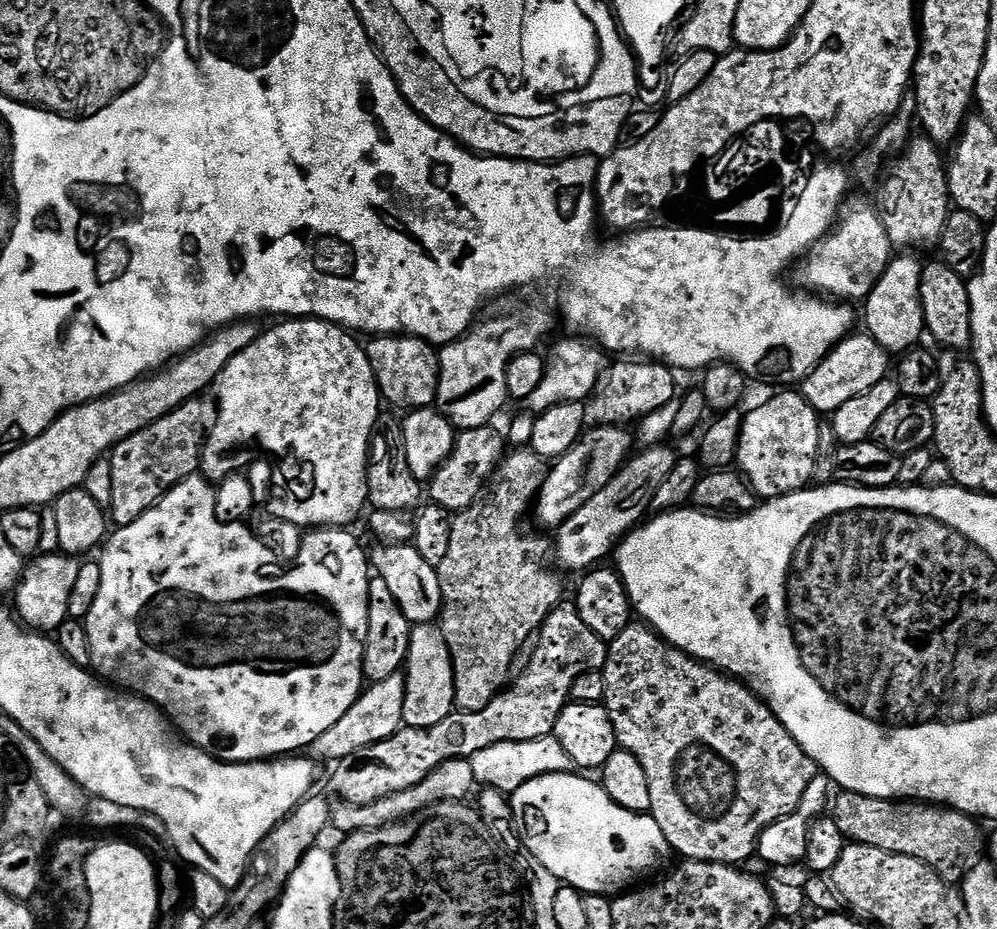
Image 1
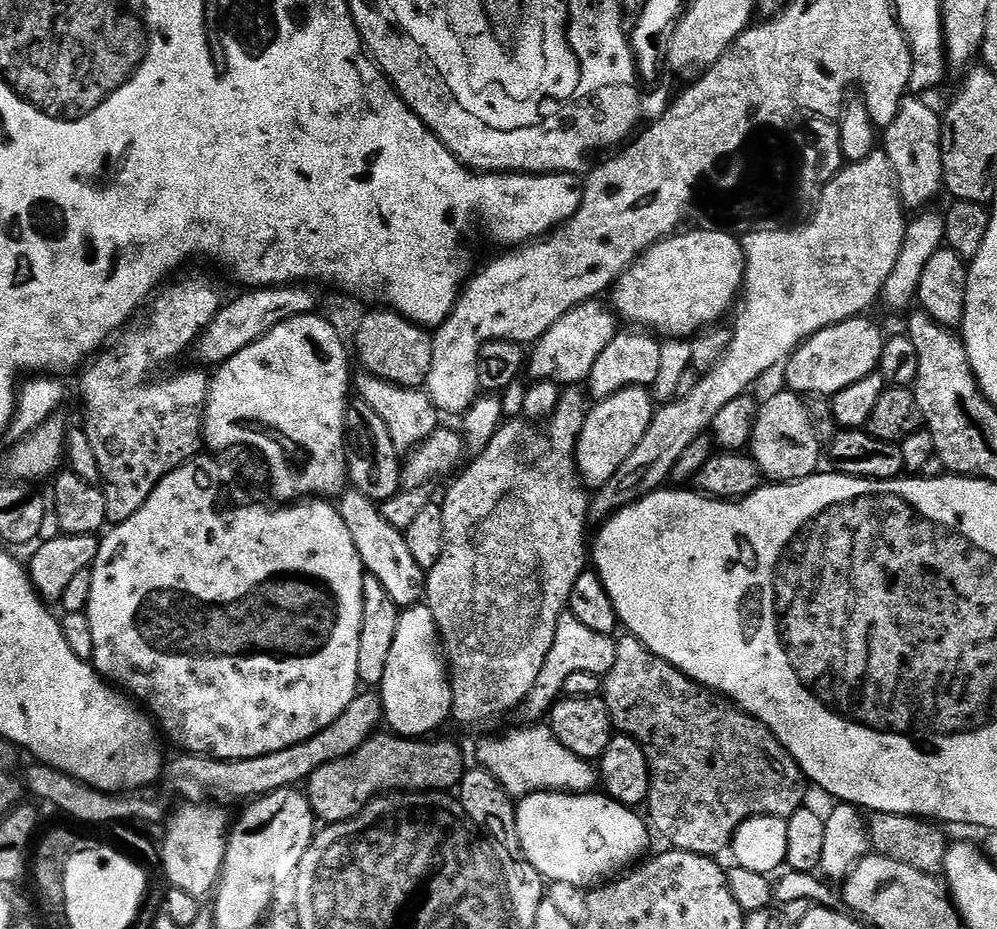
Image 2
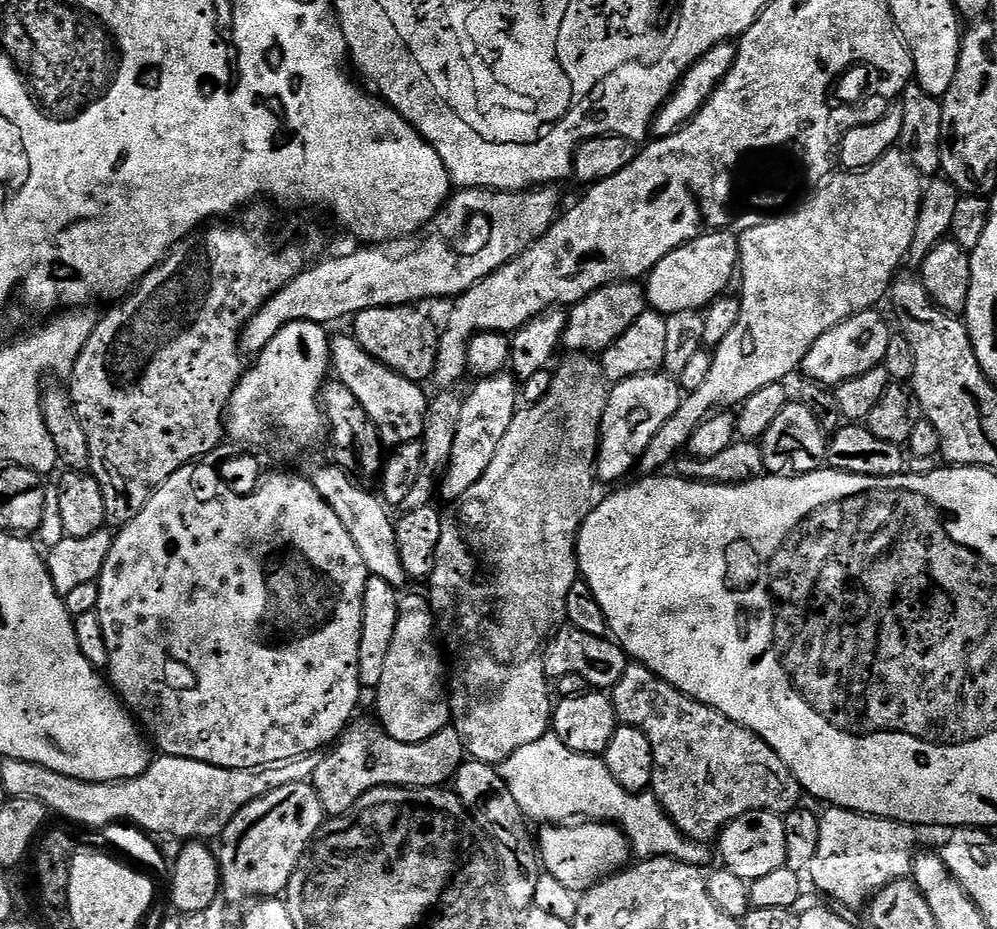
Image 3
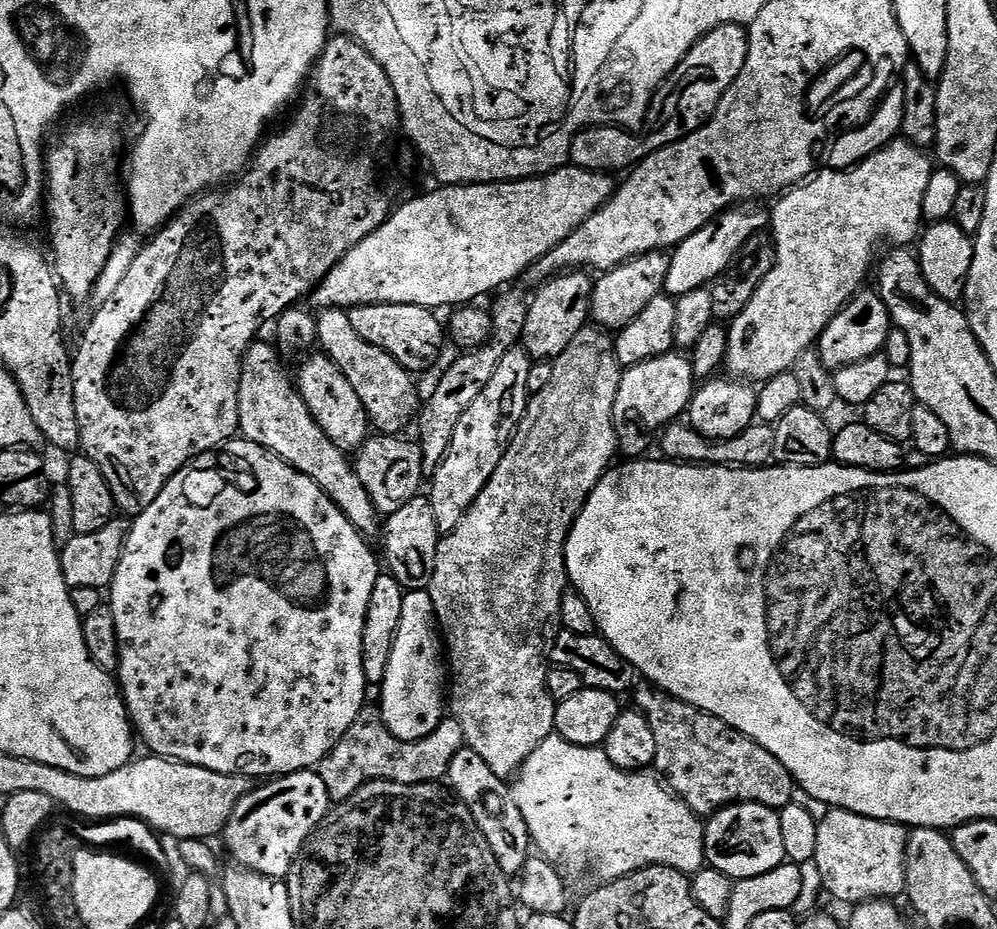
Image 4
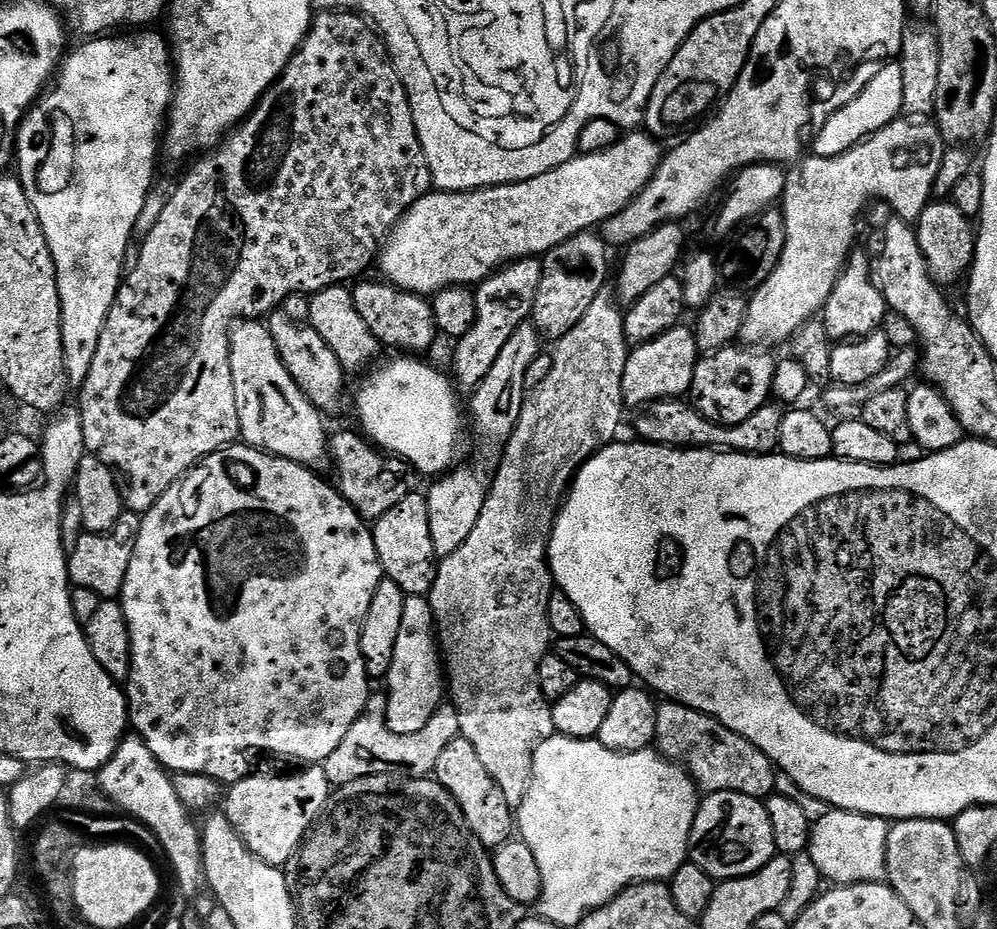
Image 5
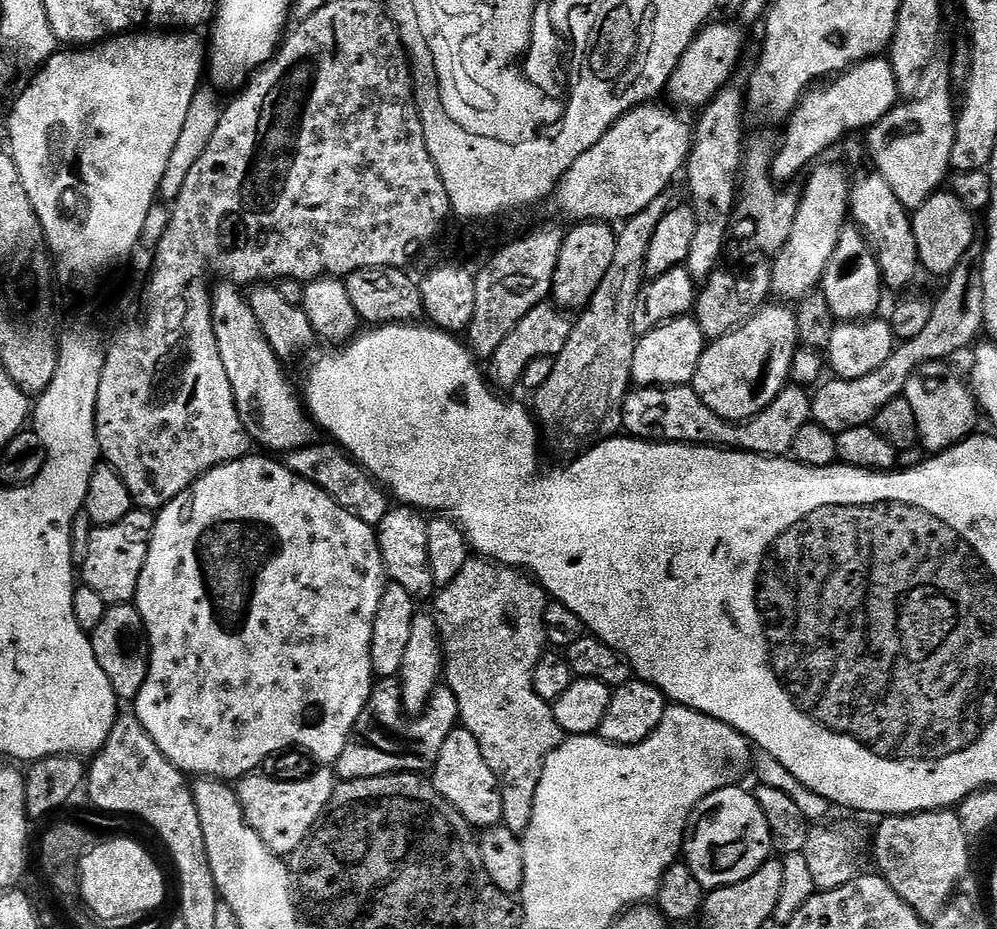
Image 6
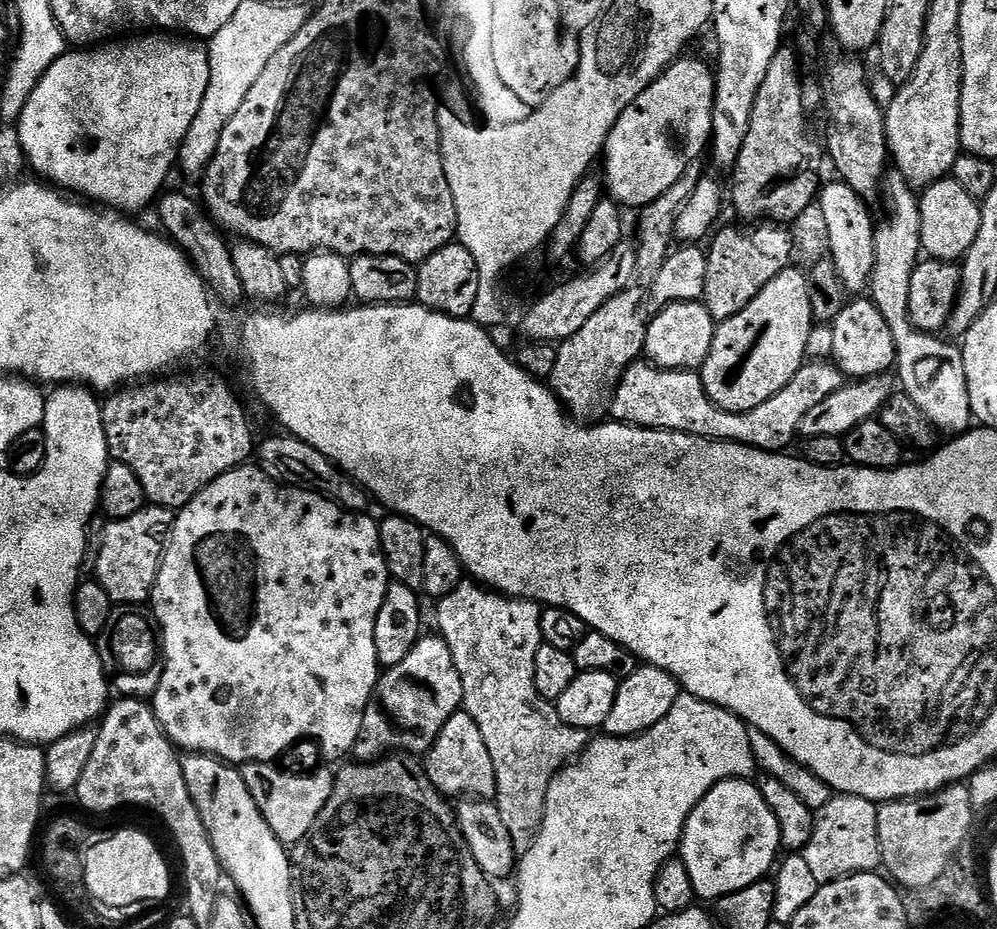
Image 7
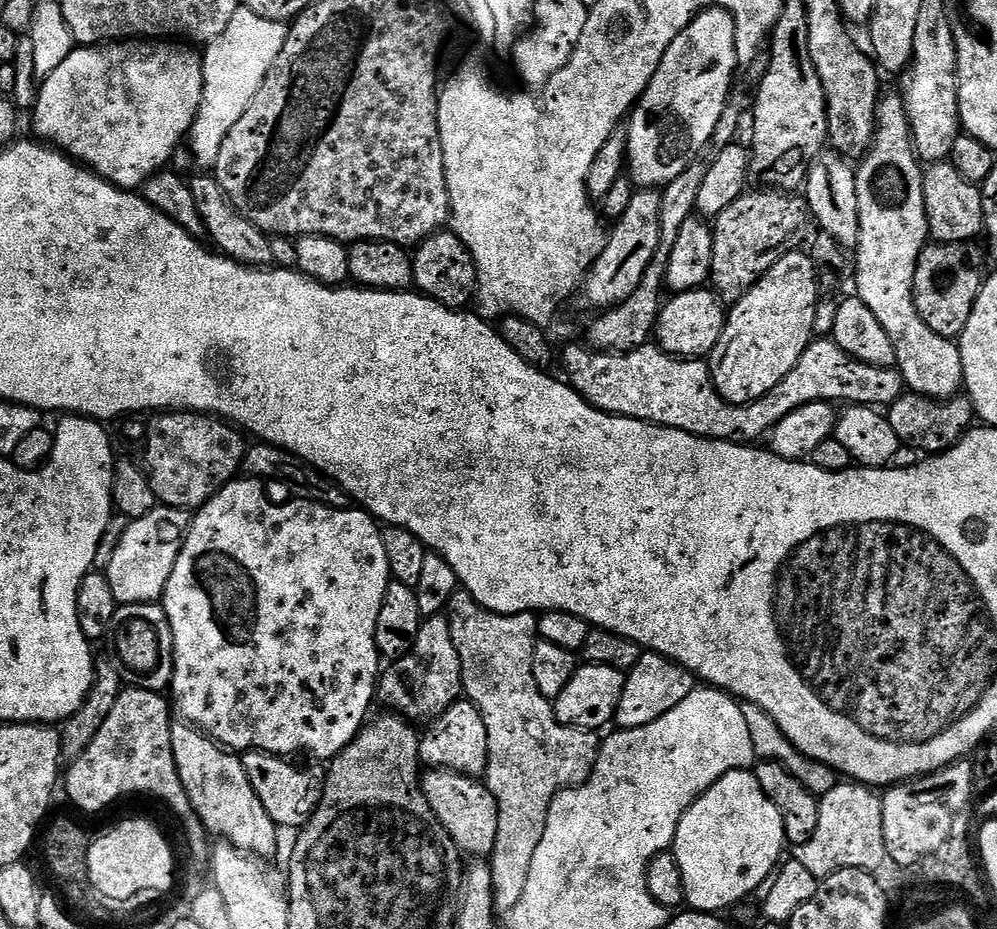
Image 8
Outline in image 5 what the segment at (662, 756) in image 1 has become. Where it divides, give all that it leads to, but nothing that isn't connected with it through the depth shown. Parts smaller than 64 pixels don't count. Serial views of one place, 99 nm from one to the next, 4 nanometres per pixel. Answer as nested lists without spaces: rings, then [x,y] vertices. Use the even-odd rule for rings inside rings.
[[[664,702],[659,705],[654,744],[660,755],[674,761],[675,764],[681,764],[691,774],[701,793],[737,792],[747,796],[767,798],[776,791],[775,780],[778,769],[764,751],[754,746],[745,736],[734,734],[734,730],[722,726],[722,722],[718,722],[714,717],[685,704]]]

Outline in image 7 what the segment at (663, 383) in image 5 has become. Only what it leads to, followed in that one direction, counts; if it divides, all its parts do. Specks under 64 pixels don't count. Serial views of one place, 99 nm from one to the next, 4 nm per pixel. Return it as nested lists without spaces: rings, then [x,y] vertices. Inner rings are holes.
[[[678,302],[659,309],[655,314],[657,316],[653,320],[649,319],[646,324],[643,355],[647,363],[657,368],[699,370],[710,354],[710,346],[718,327],[703,302]]]

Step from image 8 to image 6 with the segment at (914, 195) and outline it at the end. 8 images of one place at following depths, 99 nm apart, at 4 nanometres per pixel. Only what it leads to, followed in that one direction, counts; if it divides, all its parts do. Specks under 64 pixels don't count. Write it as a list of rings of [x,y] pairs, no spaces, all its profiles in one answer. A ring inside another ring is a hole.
[[[935,360],[924,364],[906,382],[904,387],[905,398],[910,402],[910,410],[914,410],[914,418],[920,435],[919,443],[930,454],[945,452],[956,444],[967,440],[977,431],[976,416],[978,417],[978,405],[972,394],[972,389],[951,368],[951,363],[943,360]]]

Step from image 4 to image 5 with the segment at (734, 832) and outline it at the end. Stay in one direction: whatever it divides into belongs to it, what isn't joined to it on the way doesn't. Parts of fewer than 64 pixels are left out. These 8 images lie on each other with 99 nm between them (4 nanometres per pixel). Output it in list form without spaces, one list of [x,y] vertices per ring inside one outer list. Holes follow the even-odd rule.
[[[714,792],[701,799],[688,846],[691,863],[706,870],[716,882],[736,880],[760,871],[777,855],[774,826],[770,826],[765,801],[737,792]]]

